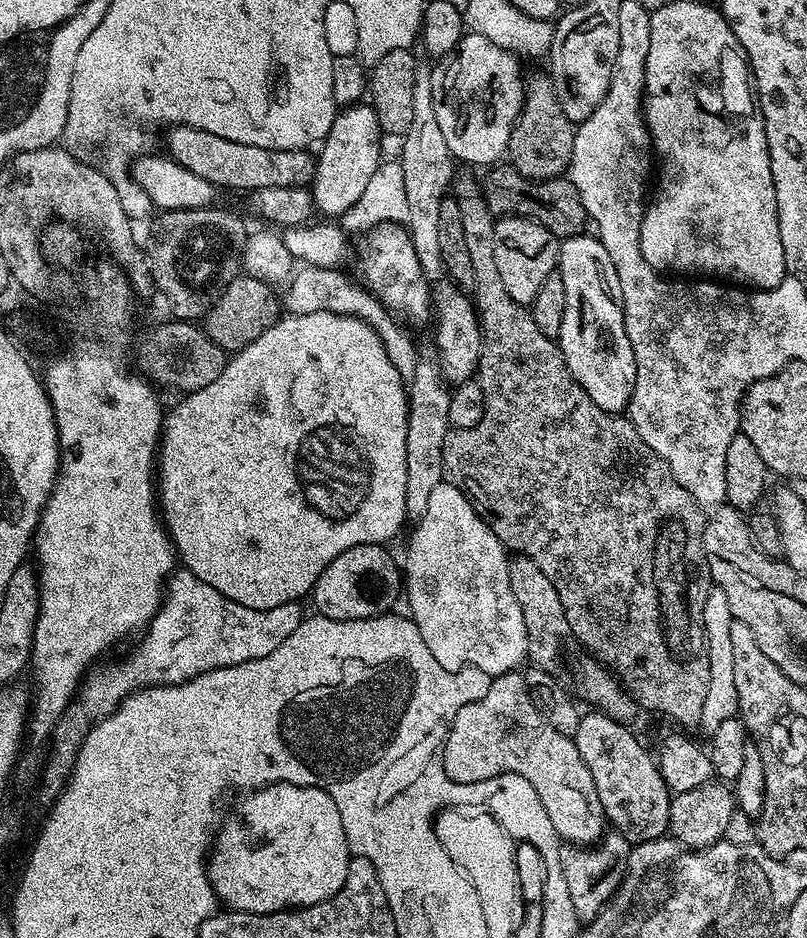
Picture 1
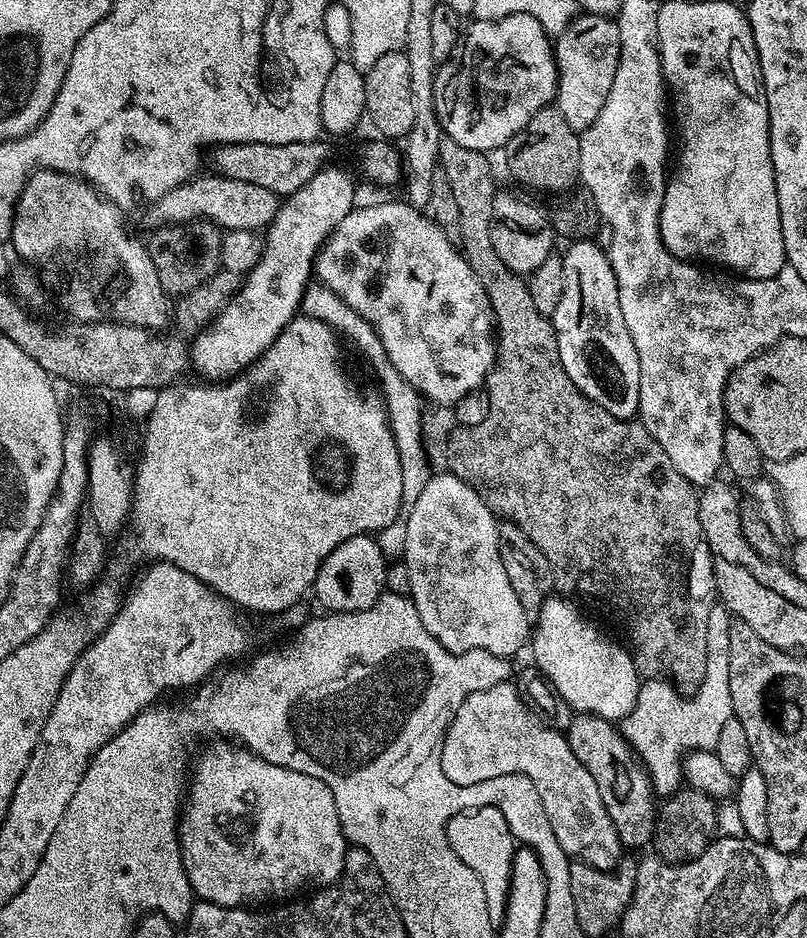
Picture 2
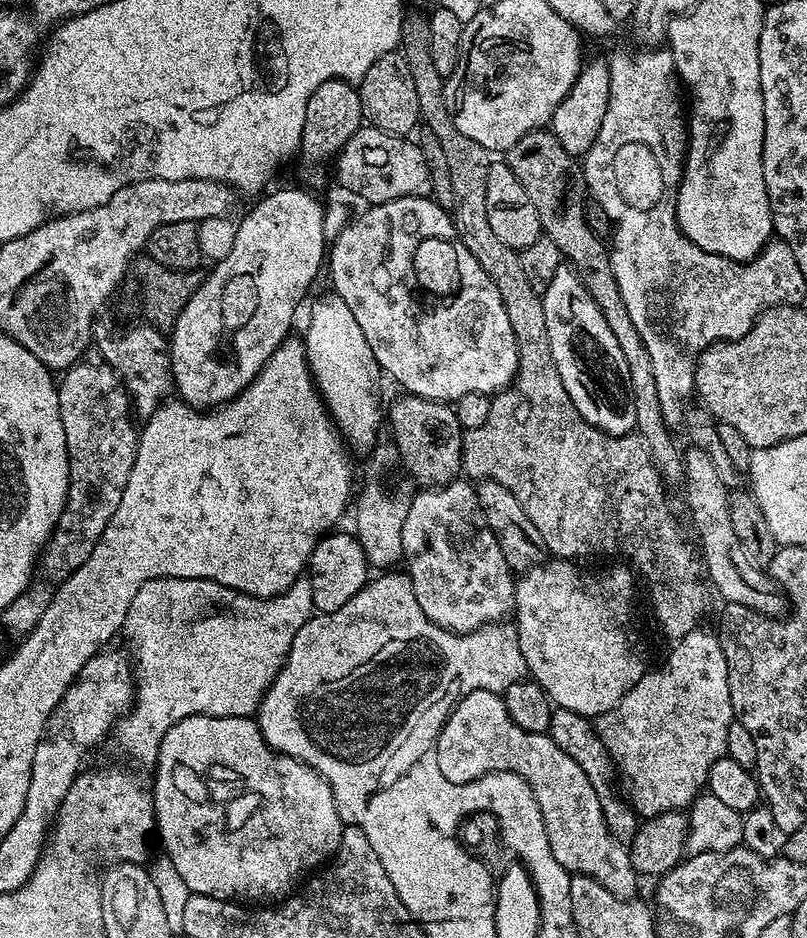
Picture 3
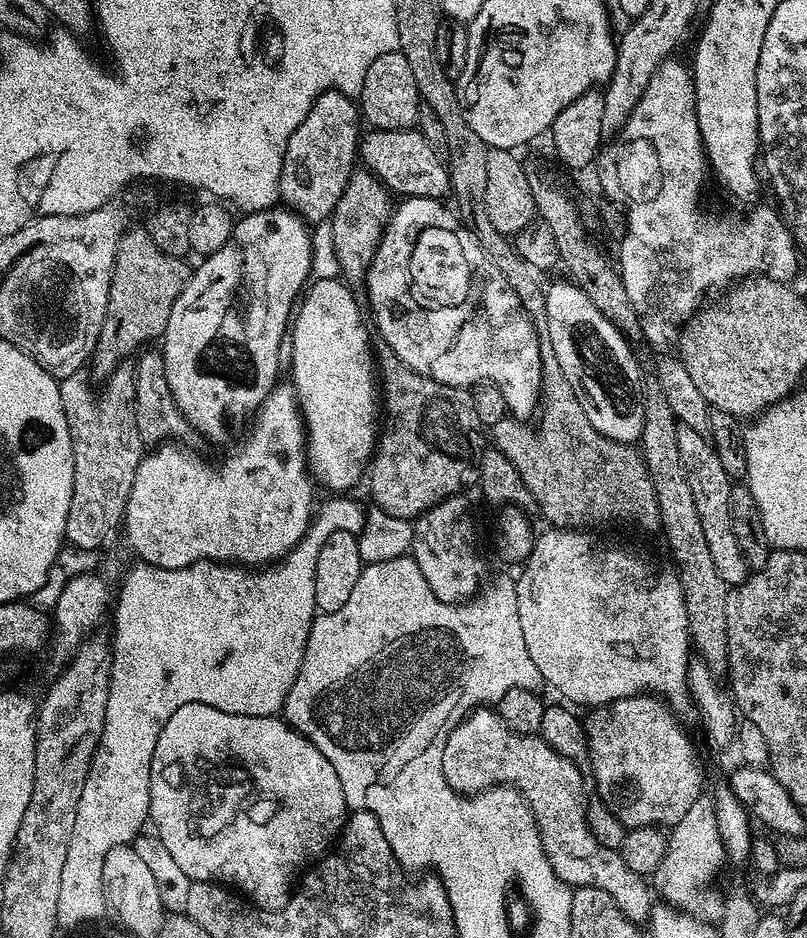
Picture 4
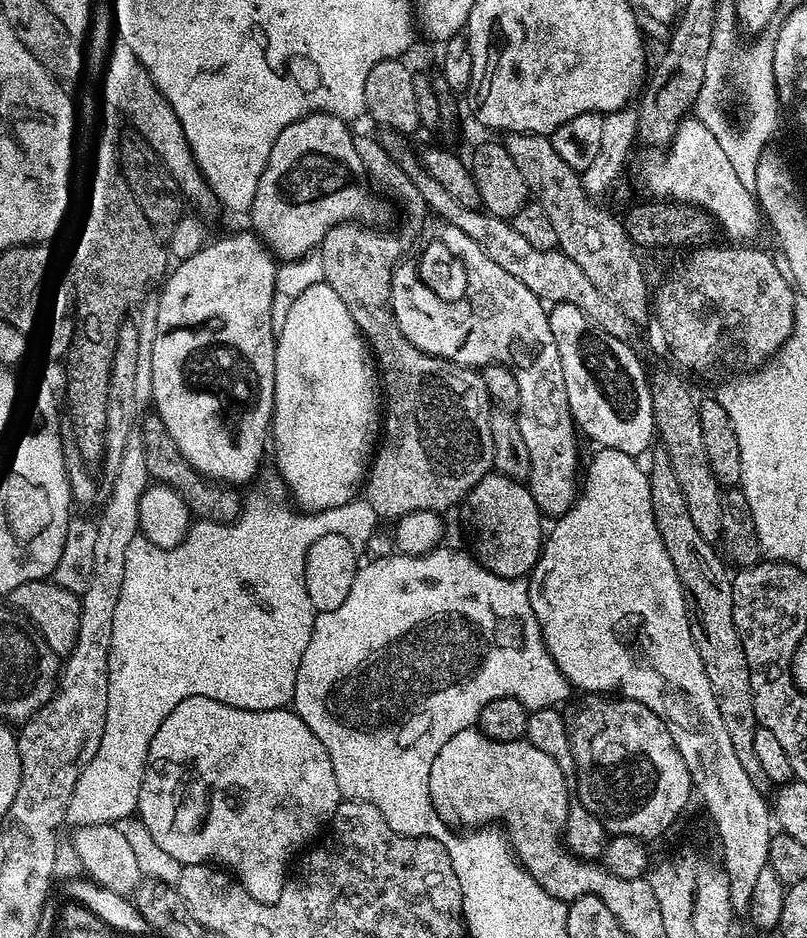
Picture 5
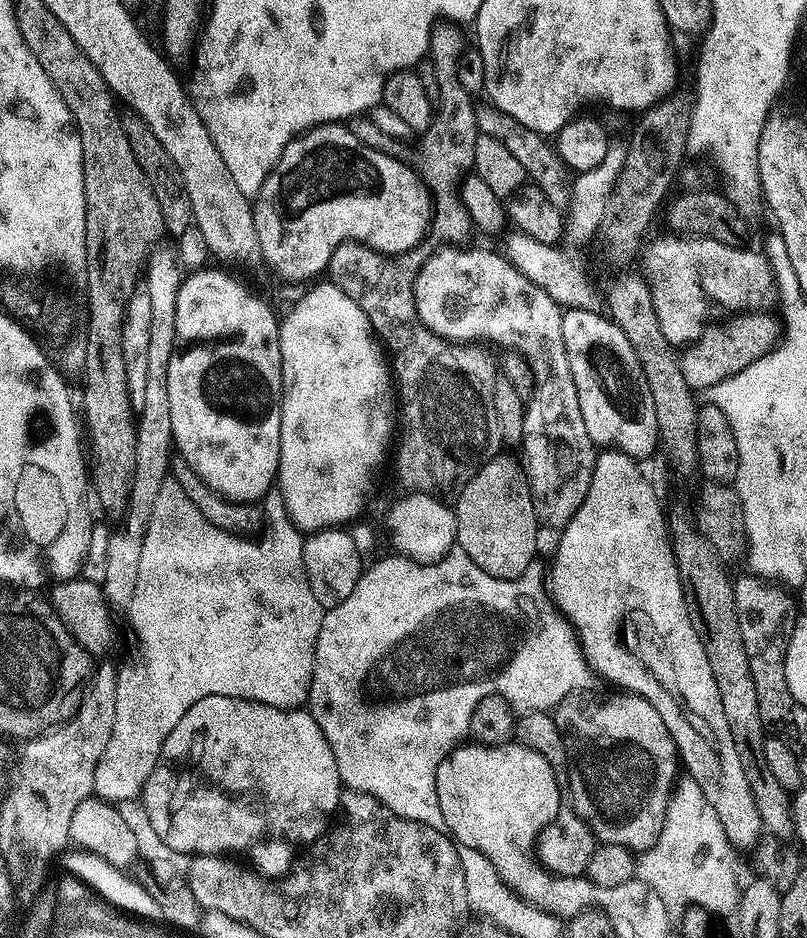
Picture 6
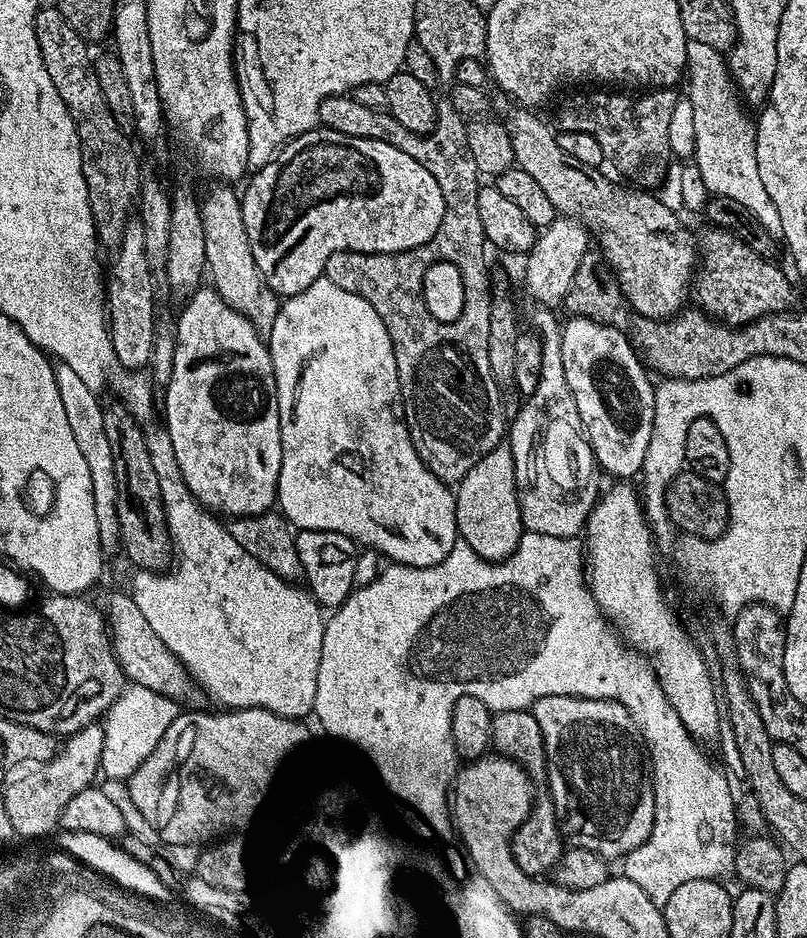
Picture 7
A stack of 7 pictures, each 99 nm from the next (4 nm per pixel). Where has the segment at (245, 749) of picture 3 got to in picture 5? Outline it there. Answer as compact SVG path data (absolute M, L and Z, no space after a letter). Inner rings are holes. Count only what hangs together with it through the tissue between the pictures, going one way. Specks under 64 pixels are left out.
M201 696L181 702L164 724L163 731L166 736L168 732L168 741L159 745L160 761L157 764L155 761L145 779L138 809L139 819L149 828L154 842L182 865L223 866L258 902L278 903L290 879L288 863L292 856L299 857L317 839L315 836L331 825L342 802L326 746L314 730L288 708L259 712Z

